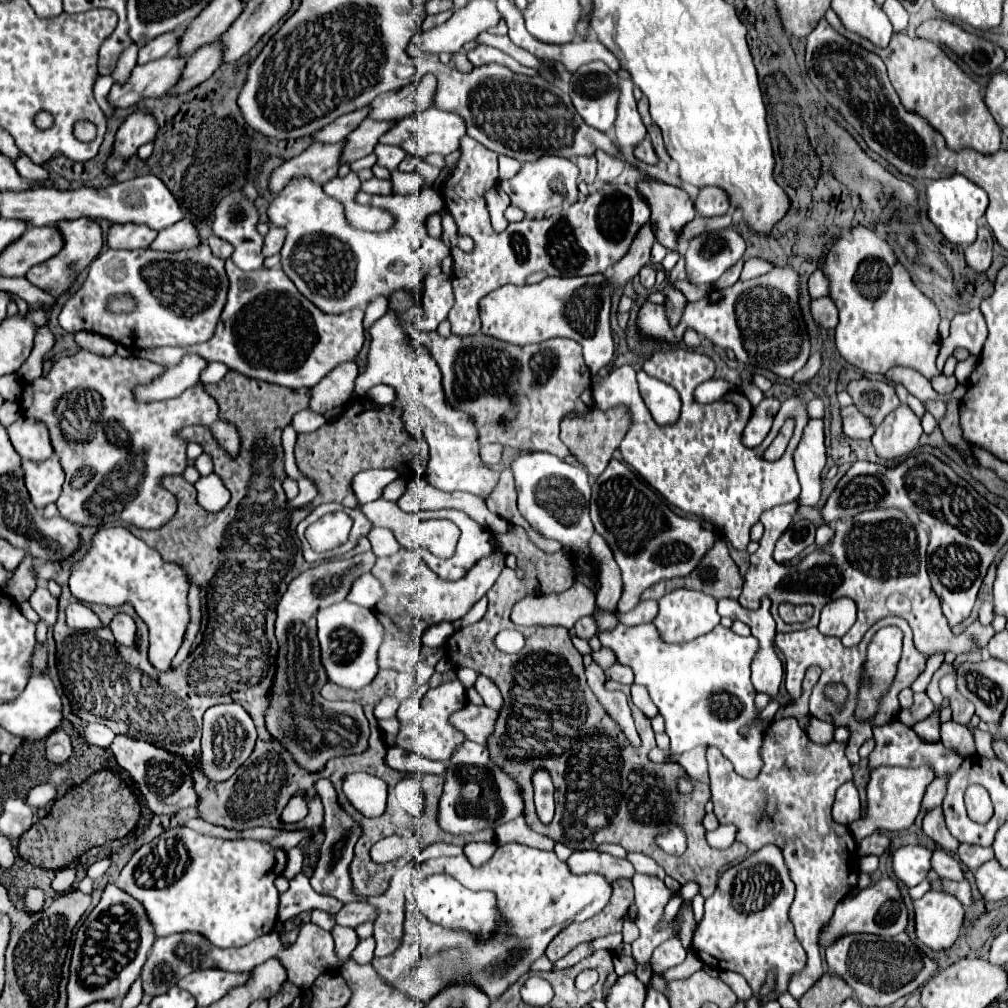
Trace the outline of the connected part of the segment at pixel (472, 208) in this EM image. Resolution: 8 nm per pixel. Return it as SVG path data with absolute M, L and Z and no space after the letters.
M462 136L462 158L456 164L454 176L440 188L444 196L446 210L452 214L458 232L470 236L476 246L470 254L454 248L452 258L454 258L454 273L452 275L452 287L456 294L456 302L448 314L452 334L456 336L468 336L476 334L480 330L480 318L478 318L478 302L482 296L488 292L504 286L504 284L536 284L546 276L590 276L590 274L604 274L608 266L614 266L630 248L636 232L650 222L650 208L644 204L642 196L628 184L604 184L598 192L590 194L584 202L576 202L570 208L566 208L560 216L552 218L540 218L540 220L530 220L524 218L522 222L510 224L506 232L498 234L494 232L484 200L484 186L488 186L488 162L498 162L498 154L484 148L480 142L476 142L470 136Z

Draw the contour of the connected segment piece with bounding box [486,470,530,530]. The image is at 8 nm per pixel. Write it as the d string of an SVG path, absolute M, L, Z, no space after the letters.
M504 470L500 474L500 480L496 484L496 488L490 492L490 496L486 498L486 506L490 512L498 514L500 518L504 518L506 522L512 522L512 524L518 524L526 530L528 528L528 522L524 522L524 518L518 514L518 508L516 508L516 490L514 490L514 478L510 474L510 470Z

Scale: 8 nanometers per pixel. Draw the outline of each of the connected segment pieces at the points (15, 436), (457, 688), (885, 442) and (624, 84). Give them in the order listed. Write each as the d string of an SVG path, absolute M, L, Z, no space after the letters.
M20 416L16 422L8 426L8 436L14 446L14 450L24 460L48 460L52 456L52 444L44 422L38 422L34 418Z
M452 680L438 688L428 690L426 696L422 698L422 708L420 708L418 716L412 720L414 726L404 726L402 730L398 730L396 740L394 740L396 746L400 746L408 752L416 752L430 760L446 762L446 758L450 758L450 754L454 752L454 746L458 746L458 742L464 740L462 732L454 730L454 726L450 726L450 722L448 722L448 714L454 710L460 710L462 706L466 706L466 690L460 680Z
M908 408L894 410L872 436L872 446L882 460L898 460L910 456L920 442L920 418Z
M620 80L620 102L618 102L618 118L614 130L616 130L616 140L624 150L634 150L634 146L648 136L646 126L642 124L642 118L636 110L632 88L634 84L630 80Z

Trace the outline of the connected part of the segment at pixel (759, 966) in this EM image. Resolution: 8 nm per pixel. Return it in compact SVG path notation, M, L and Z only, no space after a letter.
M764 846L720 876L716 892L706 900L704 918L696 926L692 948L704 964L742 974L754 994L762 990L768 972L776 970L774 990L760 1000L760 1006L776 1000L788 990L790 978L806 966L806 952L794 936L794 926L788 918L792 900L794 882L782 862L782 852L776 846Z

